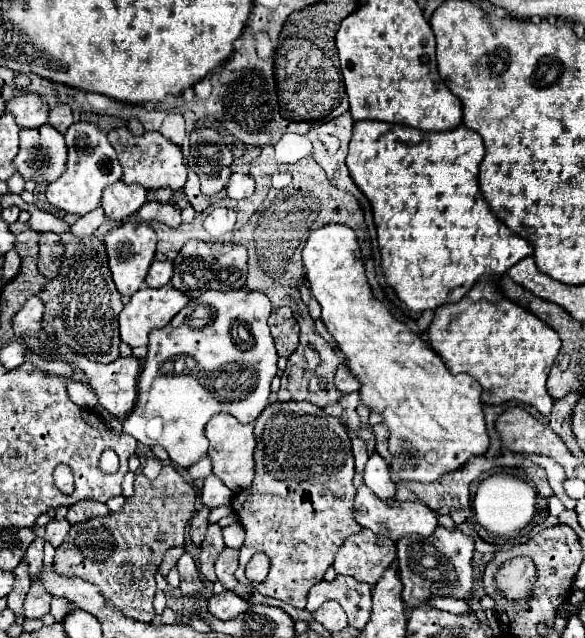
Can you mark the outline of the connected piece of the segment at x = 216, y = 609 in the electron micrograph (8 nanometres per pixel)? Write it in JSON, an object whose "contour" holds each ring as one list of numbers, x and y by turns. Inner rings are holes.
{"contour":[[221,592,219,596,211,596,207,600,207,606,209,606,209,612,215,616,215,618,221,618,221,620,229,620,229,618,235,618,239,614,243,614,249,604,239,598,237,594,233,592]]}

